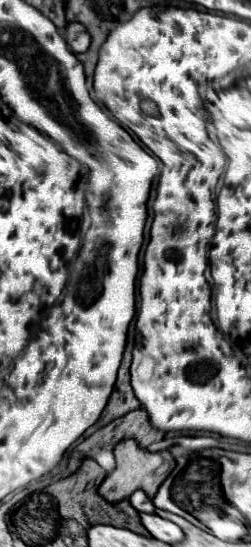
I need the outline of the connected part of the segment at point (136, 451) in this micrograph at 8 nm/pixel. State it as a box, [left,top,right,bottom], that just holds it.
[99,440,175,502]

